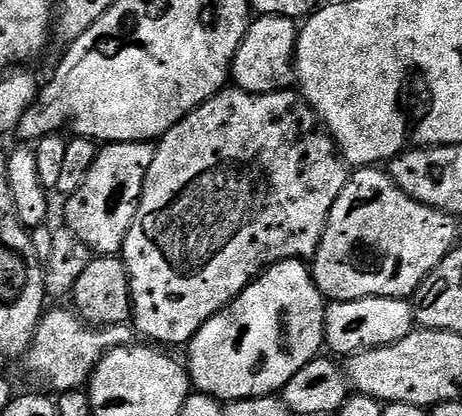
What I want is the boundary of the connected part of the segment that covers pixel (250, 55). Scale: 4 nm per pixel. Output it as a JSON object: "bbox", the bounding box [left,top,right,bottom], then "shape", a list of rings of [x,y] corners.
{"bbox":[230,16,299,94],"shape":[[[258,16],[251,19],[244,38],[230,64],[233,87],[252,94],[285,92],[296,84],[294,49],[298,46],[299,25],[286,16]]]}

